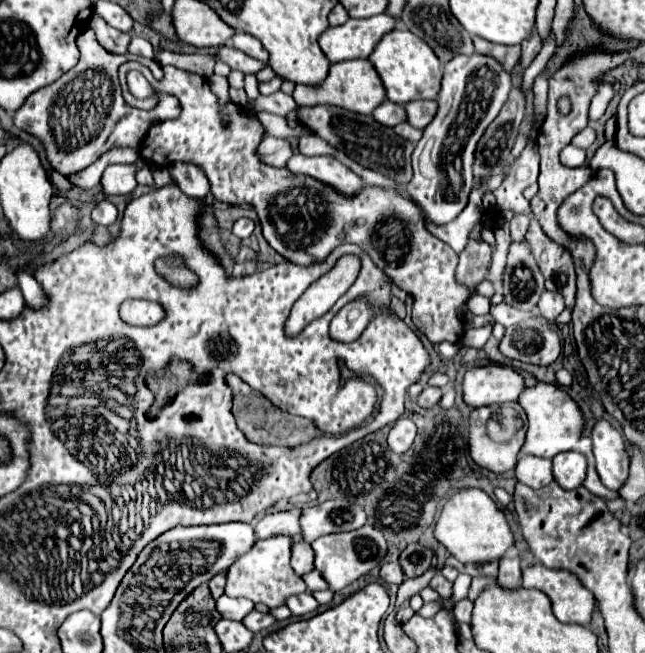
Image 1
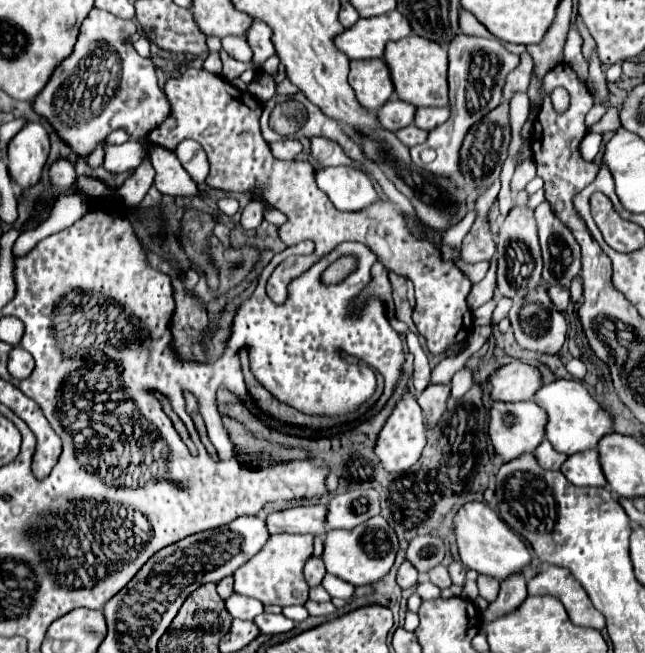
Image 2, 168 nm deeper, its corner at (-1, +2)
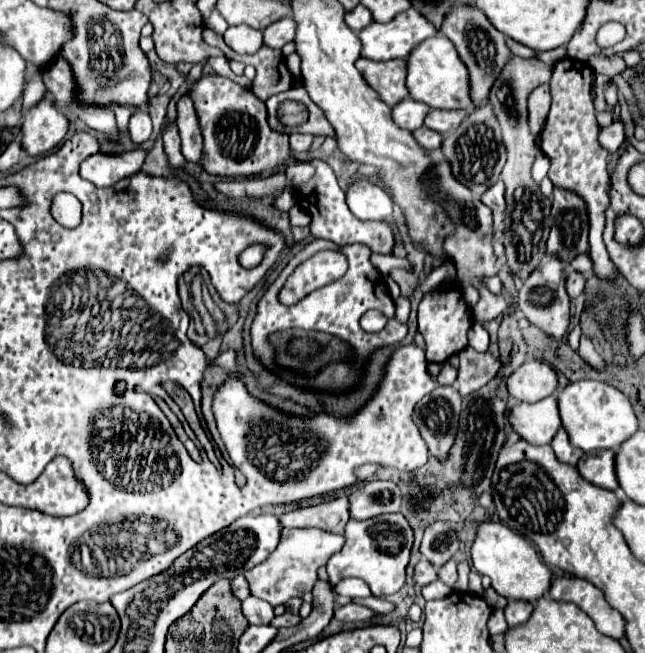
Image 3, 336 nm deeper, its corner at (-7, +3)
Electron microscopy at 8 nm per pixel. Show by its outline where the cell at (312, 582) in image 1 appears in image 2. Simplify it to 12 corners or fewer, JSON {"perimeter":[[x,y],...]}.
{"perimeter":[[326,573],[322,587],[330,597],[350,599],[354,585]]}

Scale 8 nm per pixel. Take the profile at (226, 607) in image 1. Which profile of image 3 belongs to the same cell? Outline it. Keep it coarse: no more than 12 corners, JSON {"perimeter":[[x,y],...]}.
{"perimeter":[[248,596],[242,612],[250,624],[270,624],[274,610],[268,602]]}

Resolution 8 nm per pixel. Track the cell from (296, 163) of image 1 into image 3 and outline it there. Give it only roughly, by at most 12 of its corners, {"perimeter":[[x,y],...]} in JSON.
{"perimeter":[[366,178],[348,182],[346,204],[360,220],[388,220],[388,192]]}

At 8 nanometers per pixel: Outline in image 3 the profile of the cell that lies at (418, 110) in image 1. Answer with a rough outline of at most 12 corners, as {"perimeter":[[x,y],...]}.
{"perimeter":[[430,110],[424,126],[450,134],[460,126],[466,110]]}

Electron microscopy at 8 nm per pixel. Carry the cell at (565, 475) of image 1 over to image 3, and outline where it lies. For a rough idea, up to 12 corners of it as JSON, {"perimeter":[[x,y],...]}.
{"perimeter":[[614,450],[588,452],[578,470],[588,482],[616,492]]}

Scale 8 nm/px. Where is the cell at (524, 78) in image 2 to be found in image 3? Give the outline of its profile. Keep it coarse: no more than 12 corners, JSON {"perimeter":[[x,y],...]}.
{"perimeter":[[512,56],[488,102],[508,162],[504,248],[522,280],[540,266],[550,198],[530,170],[540,136],[528,94],[552,68]]}

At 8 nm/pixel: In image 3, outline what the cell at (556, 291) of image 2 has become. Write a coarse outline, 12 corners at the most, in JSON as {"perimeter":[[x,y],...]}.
{"perimeter":[[568,272],[566,290],[570,298],[578,298],[584,290],[584,274]]}

